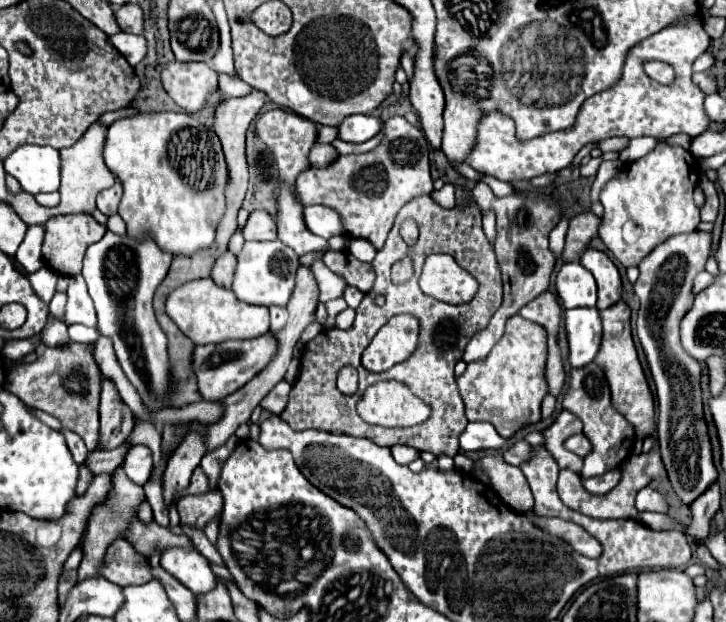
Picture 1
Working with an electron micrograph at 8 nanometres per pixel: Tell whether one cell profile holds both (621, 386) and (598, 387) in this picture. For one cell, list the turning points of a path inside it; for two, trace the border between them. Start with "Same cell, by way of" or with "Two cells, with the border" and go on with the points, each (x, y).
Two cells, with the border (594, 361), (602, 368), (606, 375), (611, 390), (612, 404), (632, 425)

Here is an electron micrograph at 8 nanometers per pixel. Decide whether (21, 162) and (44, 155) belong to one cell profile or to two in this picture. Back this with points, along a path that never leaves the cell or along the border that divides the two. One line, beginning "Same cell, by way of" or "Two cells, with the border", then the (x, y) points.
Same cell, by way of (28, 163)

